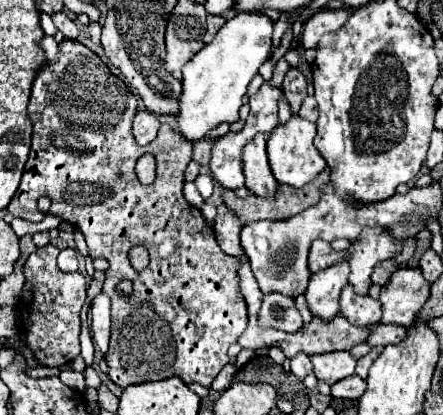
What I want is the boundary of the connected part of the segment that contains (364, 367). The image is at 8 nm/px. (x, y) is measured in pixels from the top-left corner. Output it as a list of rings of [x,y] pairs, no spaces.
[[[375,346],[367,356],[363,356],[363,358],[359,358],[357,360],[357,376],[361,376],[361,378],[365,378],[367,376],[367,372],[369,372],[369,368],[371,368],[371,364],[377,360],[377,356],[383,352],[383,348],[379,348],[379,346]]]

